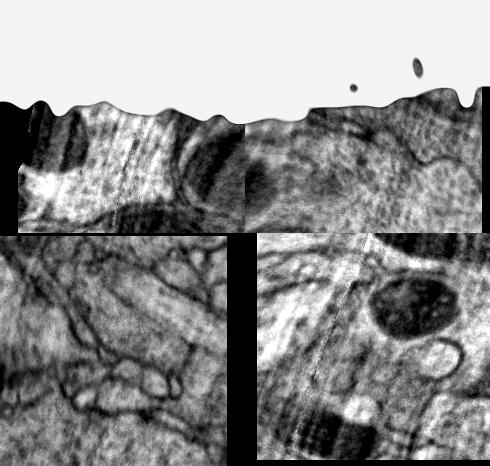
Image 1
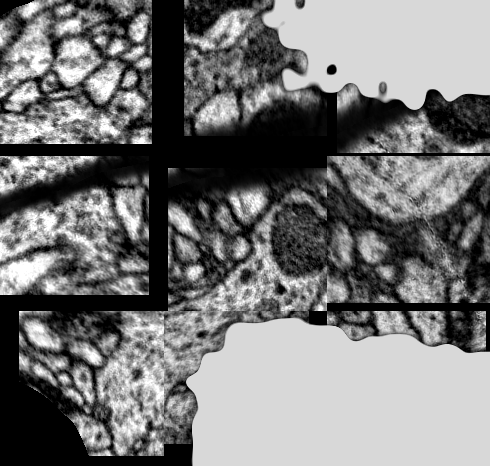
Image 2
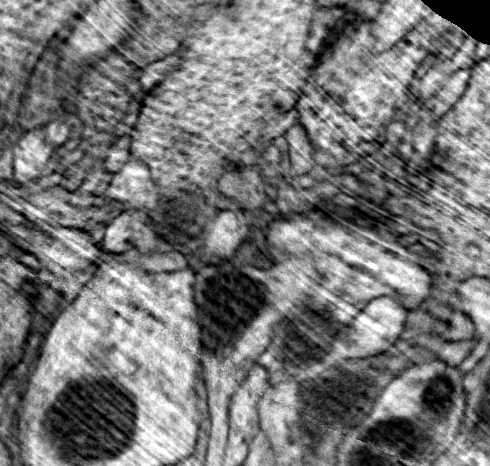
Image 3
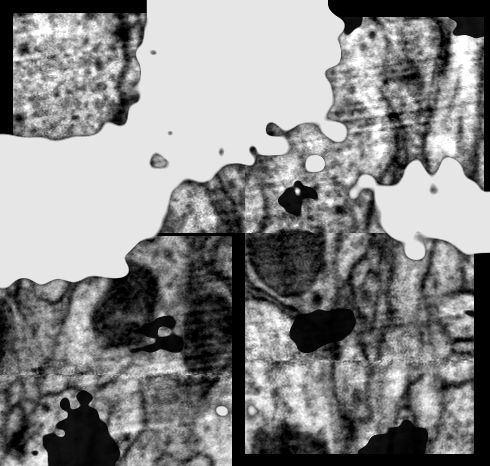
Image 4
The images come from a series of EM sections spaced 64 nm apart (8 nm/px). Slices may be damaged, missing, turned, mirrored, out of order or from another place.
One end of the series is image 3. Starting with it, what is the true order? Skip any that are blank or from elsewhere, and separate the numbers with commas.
3, 2, 1, 4

